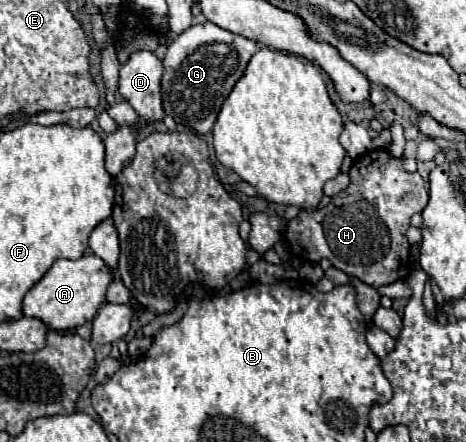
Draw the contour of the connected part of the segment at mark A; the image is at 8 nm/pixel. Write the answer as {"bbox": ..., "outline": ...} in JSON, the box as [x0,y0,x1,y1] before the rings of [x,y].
{"bbox":[23,255,111,331],"outline":[[[83,255],[77,261],[57,259],[45,277],[25,295],[23,299],[23,317],[33,317],[47,323],[53,331],[69,331],[81,327],[85,321],[91,321],[97,309],[105,301],[107,285],[111,283],[111,269],[95,255]]]}

